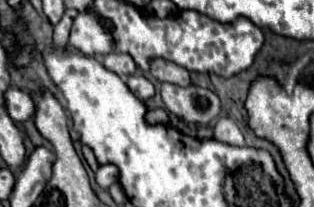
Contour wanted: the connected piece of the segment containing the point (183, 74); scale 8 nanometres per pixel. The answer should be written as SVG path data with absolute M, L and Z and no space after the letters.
M162 58L152 60L150 72L152 72L152 76L158 78L160 82L172 82L172 84L178 84L178 86L190 86L190 84L192 84L188 70L176 66L174 62L162 60Z

